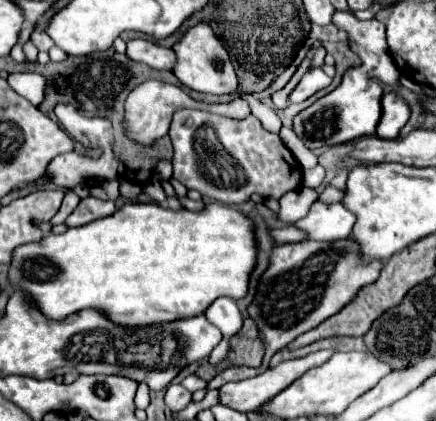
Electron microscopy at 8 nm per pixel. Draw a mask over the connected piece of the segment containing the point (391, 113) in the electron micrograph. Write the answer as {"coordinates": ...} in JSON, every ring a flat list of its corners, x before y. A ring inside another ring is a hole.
{"coordinates":[[390,92,382,98,382,120,378,124,376,134,388,140,398,138,398,132,408,122,408,118,410,118,408,102,402,96,398,96,396,92]]}

